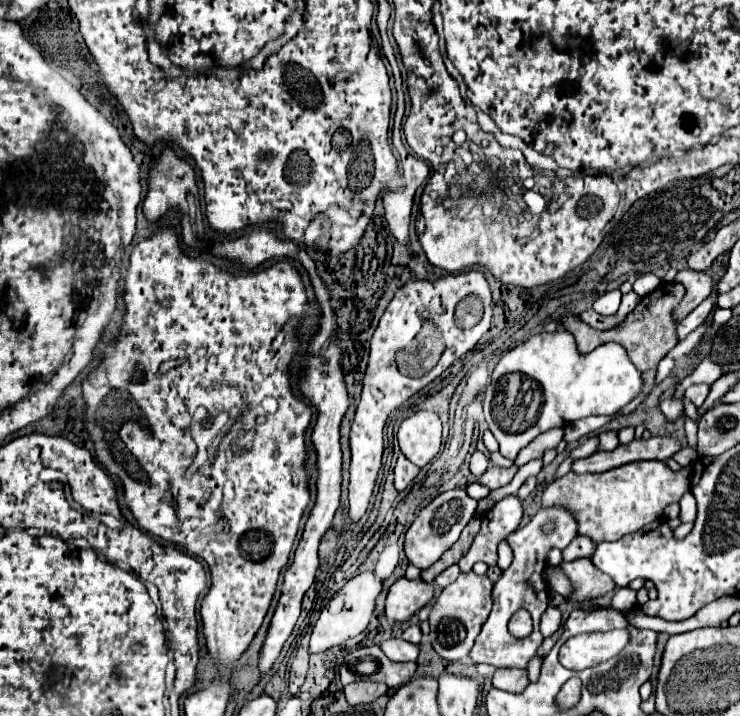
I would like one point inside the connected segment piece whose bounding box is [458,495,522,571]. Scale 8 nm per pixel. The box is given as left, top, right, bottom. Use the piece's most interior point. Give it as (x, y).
(503, 518)

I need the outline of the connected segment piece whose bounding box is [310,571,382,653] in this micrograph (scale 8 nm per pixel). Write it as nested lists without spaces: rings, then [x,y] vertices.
[[[364,571],[364,573],[358,573],[356,577],[352,577],[322,609],[320,619],[316,621],[314,631],[312,631],[310,653],[322,653],[334,645],[344,643],[350,637],[356,637],[358,633],[362,633],[372,617],[374,601],[378,597],[380,589],[382,589],[382,581],[372,571]]]

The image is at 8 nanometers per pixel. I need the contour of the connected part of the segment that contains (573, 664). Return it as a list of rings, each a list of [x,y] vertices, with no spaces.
[[[614,629],[608,633],[584,633],[568,639],[560,647],[560,663],[572,671],[584,671],[596,663],[606,663],[618,655],[630,639],[628,629]]]

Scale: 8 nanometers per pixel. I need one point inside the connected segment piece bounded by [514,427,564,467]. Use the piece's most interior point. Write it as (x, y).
(551, 438)

